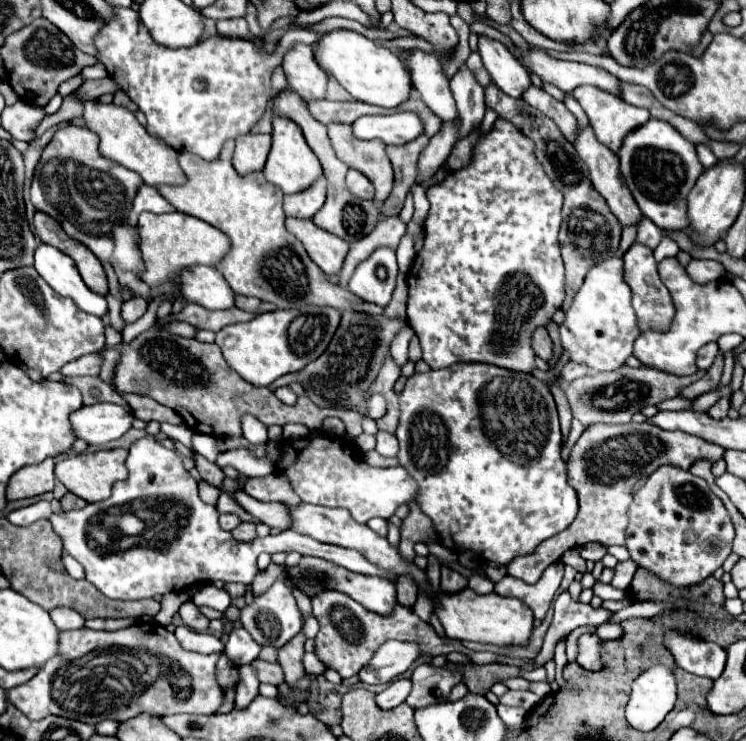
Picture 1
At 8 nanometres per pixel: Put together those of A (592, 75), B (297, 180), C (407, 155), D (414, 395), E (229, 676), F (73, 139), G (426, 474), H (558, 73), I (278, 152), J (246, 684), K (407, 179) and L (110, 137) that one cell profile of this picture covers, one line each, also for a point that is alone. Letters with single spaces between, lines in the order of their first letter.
A H
B I
C K
D G
E
F
J
L

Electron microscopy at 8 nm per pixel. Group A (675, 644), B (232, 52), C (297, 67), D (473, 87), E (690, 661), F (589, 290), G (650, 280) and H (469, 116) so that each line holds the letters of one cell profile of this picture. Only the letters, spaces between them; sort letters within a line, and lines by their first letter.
A E
B
C
D H
F
G

